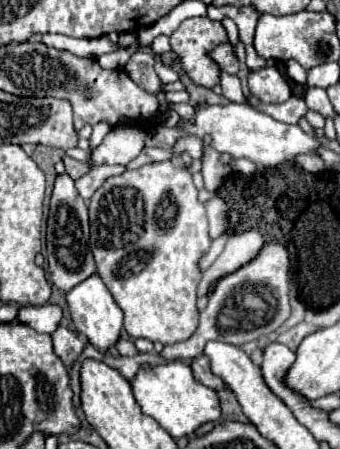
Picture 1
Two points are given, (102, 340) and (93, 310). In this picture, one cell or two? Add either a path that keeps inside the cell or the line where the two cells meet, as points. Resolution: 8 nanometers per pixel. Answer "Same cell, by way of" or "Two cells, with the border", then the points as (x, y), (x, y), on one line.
Same cell, by way of (95, 336)

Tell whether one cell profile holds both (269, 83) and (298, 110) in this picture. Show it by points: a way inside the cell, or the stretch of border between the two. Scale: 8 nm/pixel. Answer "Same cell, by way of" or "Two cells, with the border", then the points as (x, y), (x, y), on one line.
Two cells, with the border (251, 95), (255, 95), (255, 97), (259, 98), (263, 103), (268, 104), (284, 103), (285, 101), (288, 101), (292, 95)

